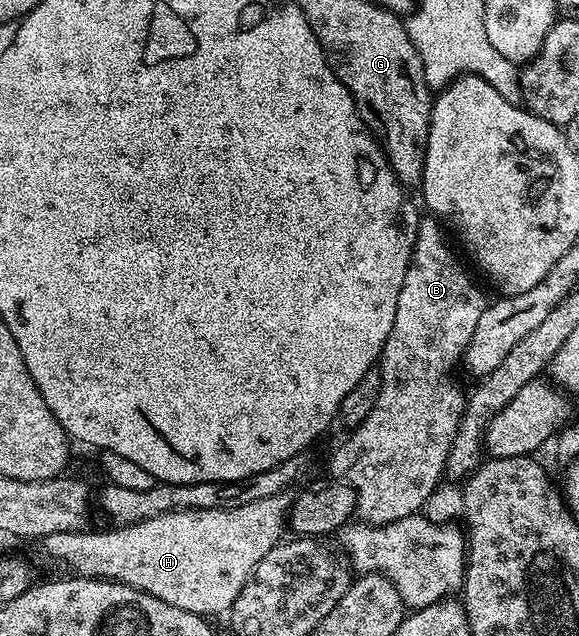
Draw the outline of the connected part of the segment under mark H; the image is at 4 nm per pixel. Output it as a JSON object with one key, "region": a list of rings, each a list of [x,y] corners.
{"region":[[[280,492],[272,498],[259,498],[257,502],[248,502],[248,506],[221,508],[220,510],[202,510],[181,508],[178,512],[165,512],[156,518],[138,520],[135,524],[107,527],[107,532],[57,532],[41,541],[42,548],[54,560],[59,560],[71,573],[83,578],[113,580],[127,584],[141,592],[168,602],[180,610],[194,612],[197,616],[215,618],[229,613],[240,590],[254,573],[254,568],[283,539],[288,524],[291,497]]]}

